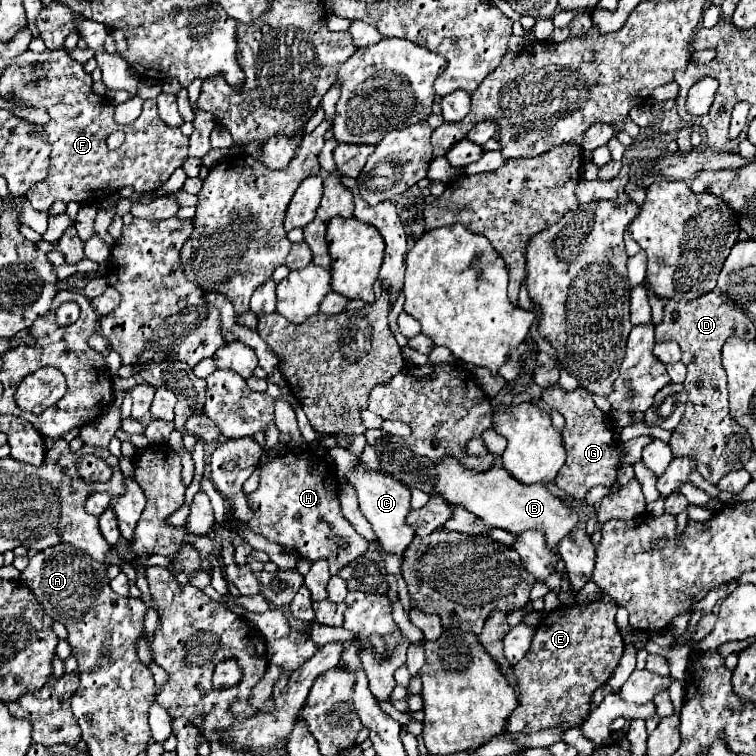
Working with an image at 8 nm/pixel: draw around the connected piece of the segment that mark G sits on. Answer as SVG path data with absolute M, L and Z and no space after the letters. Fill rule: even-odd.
M553 385L543 391L541 399L553 411L559 411L567 421L567 427L563 431L567 461L555 477L555 485L559 489L563 489L567 495L571 495L575 499L583 499L591 487L595 487L595 485L609 487L611 483L615 483L615 479L617 479L617 467L615 467L617 457L615 455L617 453L615 453L615 441L613 441L613 427L609 423L609 417L605 413L601 413L595 407L595 403L591 401L591 393L581 387L569 393L569 391Z

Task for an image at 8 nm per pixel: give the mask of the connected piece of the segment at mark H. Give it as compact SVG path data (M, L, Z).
M287 448L279 459L267 463L261 471L257 491L249 493L249 505L255 517L249 527L265 539L299 553L303 559L329 561L329 573L337 575L345 565L363 555L369 543L345 521L339 502L339 481L329 463L309 451Z

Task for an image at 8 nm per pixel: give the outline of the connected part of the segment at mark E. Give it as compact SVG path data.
M601 595L589 605L561 605L539 621L529 655L513 665L515 681L523 685L523 691L517 709L505 721L505 729L535 733L559 723L575 727L585 719L593 691L607 681L623 653L615 611L617 603L609 595Z

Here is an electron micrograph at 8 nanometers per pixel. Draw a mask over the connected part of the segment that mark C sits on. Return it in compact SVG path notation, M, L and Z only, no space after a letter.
M357 461L357 465L343 475L343 481L349 483L355 489L355 493L359 497L361 513L371 523L379 545L385 551L389 551L389 553L403 555L403 551L407 549L407 545L415 537L413 529L409 529L409 525L405 523L405 517L411 511L411 503L409 503L411 493L409 493L409 489L403 483L395 481L393 477L389 477L389 475L385 475L381 471L369 471L369 469L365 469L365 465L361 461Z

